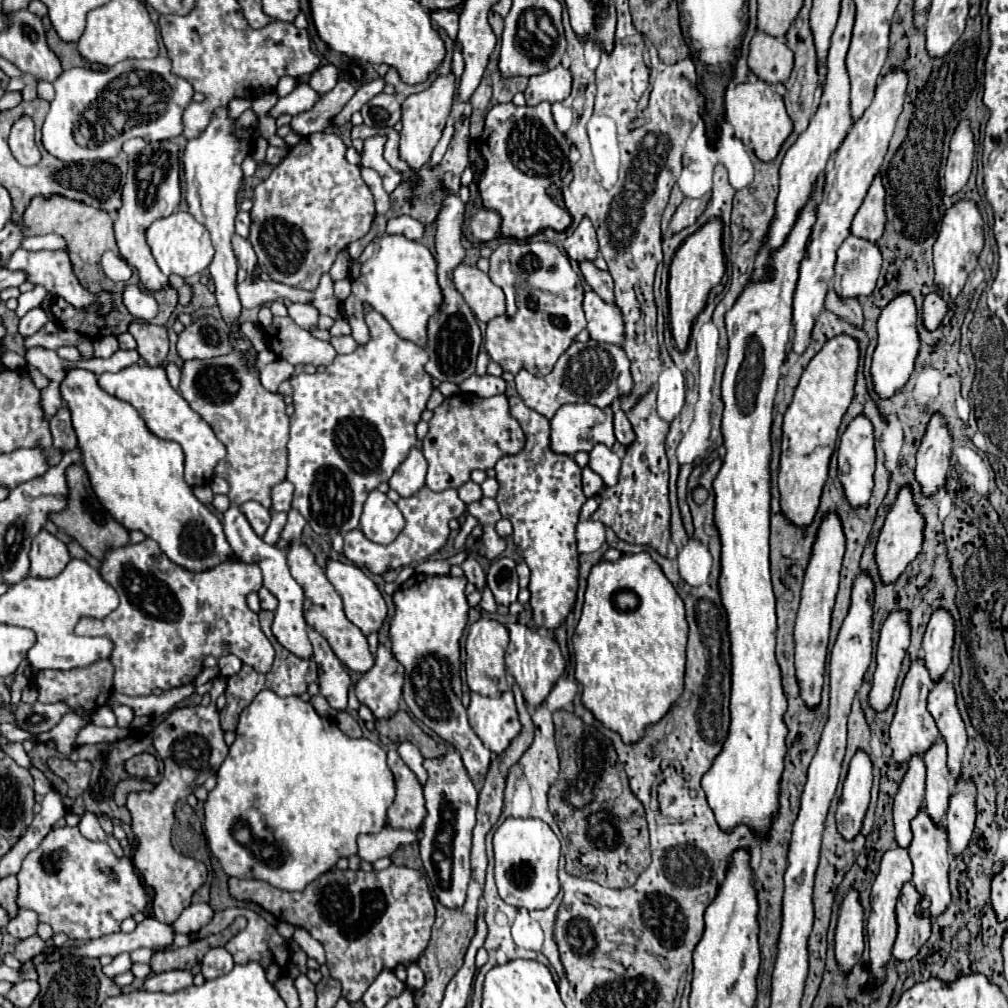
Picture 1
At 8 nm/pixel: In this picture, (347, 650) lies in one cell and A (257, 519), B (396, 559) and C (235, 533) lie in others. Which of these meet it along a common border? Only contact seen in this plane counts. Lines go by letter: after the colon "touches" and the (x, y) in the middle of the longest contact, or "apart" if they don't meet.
A: apart
B: apart
C: touches (300, 586)

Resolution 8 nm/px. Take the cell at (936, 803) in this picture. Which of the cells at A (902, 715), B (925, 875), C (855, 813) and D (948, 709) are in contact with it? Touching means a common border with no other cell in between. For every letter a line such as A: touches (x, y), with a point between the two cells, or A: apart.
A: touches (930, 746)
B: touches (930, 817)
C: apart
D: touches (947, 758)

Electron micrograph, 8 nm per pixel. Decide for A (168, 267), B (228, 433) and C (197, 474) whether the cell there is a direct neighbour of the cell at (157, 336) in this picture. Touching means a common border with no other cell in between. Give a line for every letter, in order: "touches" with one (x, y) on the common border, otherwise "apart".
A: apart
B: apart
C: touches (154, 366)

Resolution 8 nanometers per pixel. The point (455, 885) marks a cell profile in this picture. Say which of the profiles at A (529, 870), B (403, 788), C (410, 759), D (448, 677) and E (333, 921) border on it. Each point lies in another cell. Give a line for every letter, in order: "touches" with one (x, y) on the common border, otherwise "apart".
A: apart
B: touches (424, 806)
C: touches (426, 771)
D: touches (462, 760)
E: touches (430, 886)

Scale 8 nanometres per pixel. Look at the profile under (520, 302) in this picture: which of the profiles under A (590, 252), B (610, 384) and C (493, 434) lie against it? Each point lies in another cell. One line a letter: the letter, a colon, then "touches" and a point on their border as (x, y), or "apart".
A: touches (569, 259)
B: touches (550, 371)
C: apart

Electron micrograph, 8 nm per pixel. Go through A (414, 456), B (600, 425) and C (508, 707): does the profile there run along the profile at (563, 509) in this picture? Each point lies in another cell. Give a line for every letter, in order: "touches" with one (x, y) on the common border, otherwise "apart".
A: apart
B: touches (550, 443)
C: apart

